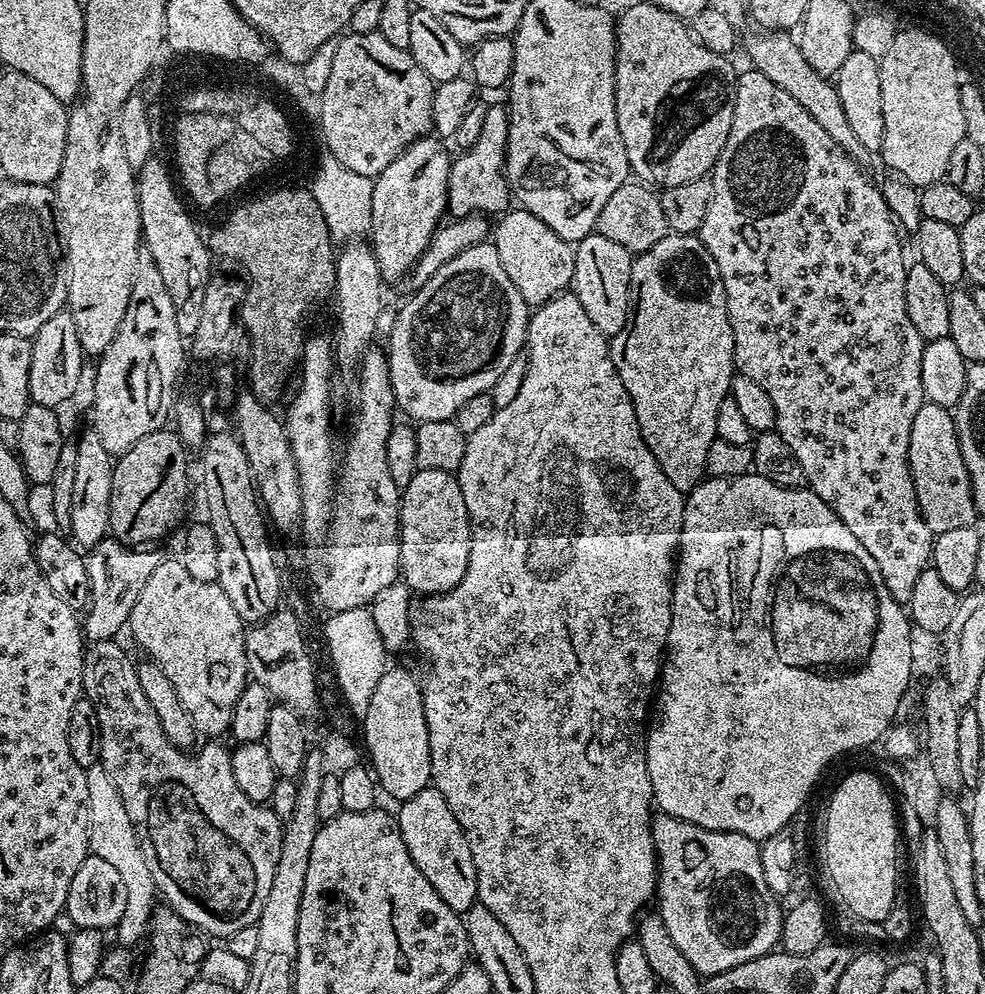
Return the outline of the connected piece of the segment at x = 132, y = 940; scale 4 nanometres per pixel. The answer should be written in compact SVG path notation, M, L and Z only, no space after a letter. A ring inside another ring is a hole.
M101 764L87 769L86 791L90 793L88 847L91 855L110 862L126 885L126 910L122 910L122 918L116 923L114 935L120 939L117 941L121 945L133 946L140 939L141 943L149 931L152 910L158 900L156 883L150 874L150 866L146 866L146 854L142 854L140 839L130 822L130 814L126 814L126 806L122 806L122 794L118 794L118 786L114 786L110 774L106 774Z

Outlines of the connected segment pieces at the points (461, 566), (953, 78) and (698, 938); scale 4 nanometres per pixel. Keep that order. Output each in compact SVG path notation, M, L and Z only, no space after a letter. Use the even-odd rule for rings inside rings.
M419 469L400 497L400 574L403 583L420 596L440 596L454 590L466 574L471 545L472 519L466 510L466 498L462 498L459 479L446 470Z
M908 28L897 31L890 50L879 57L882 74L882 118L886 121L884 145L879 155L893 168L895 175L919 190L929 188L931 184L939 184L948 175L950 154L954 154L954 146L966 138L966 122L962 114L962 98L960 97L960 77L953 72L957 57L952 55L953 49L932 32L923 32L920 28Z
M663 814L652 817L652 837L658 865L655 894L655 899L660 900L658 915L662 922L666 922L666 930L670 930L670 938L674 938L674 946L686 954L686 962L690 962L701 977L734 970L734 966L773 951L780 944L785 909L780 908L781 897L766 882L760 861L761 845L757 841L737 832L706 830L682 818Z

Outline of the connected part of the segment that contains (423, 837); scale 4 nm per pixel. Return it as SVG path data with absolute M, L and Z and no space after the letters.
M429 786L414 794L414 798L403 801L399 808L398 823L402 842L406 842L406 850L410 850L410 858L414 858L414 866L422 870L426 882L434 886L438 898L442 898L442 902L446 902L450 910L465 914L478 903L478 874L474 866L474 854L470 854L470 842L466 842L466 834L458 818L454 818L454 810L450 810L450 802L446 802L446 798L442 798L442 794L434 786Z

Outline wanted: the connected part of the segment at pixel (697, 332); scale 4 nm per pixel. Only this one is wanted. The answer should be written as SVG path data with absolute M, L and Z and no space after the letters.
M669 234L664 236L650 250L639 253L632 261L632 294L634 307L631 309L626 326L617 336L611 337L610 355L614 362L614 370L618 370L618 378L622 378L622 386L626 386L626 394L630 394L630 402L634 406L634 414L638 418L638 430L650 446L650 454L662 466L662 474L670 478L670 483L685 494L693 492L700 481L705 479L706 454L716 439L716 423L718 422L718 406L729 396L732 390L732 378L736 372L734 362L734 330L730 326L730 314L726 310L726 290L722 286L722 274L718 270L718 262L710 250L696 234Z

